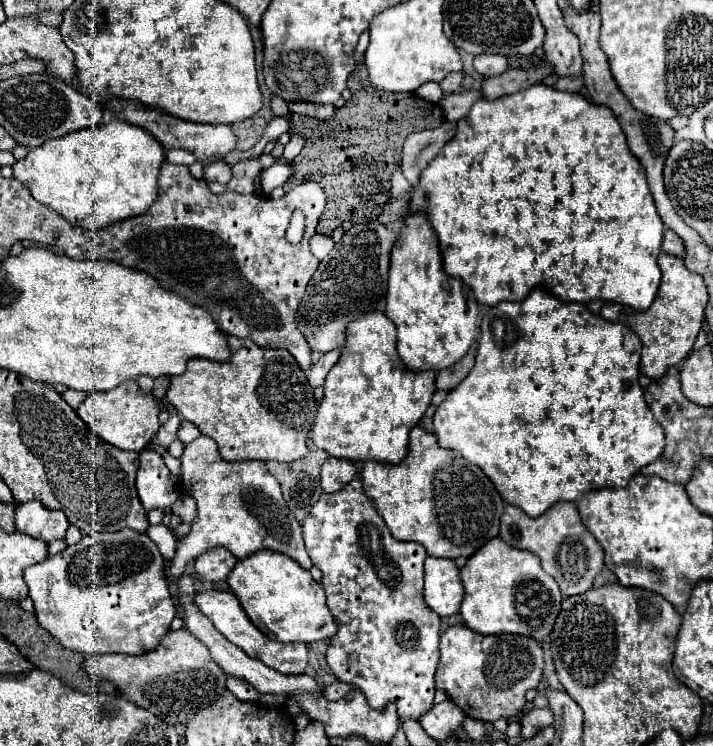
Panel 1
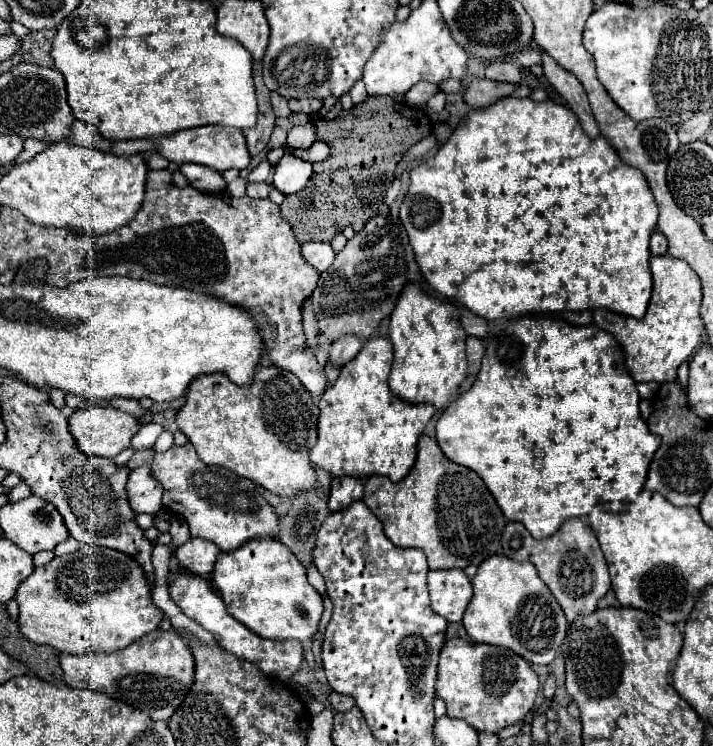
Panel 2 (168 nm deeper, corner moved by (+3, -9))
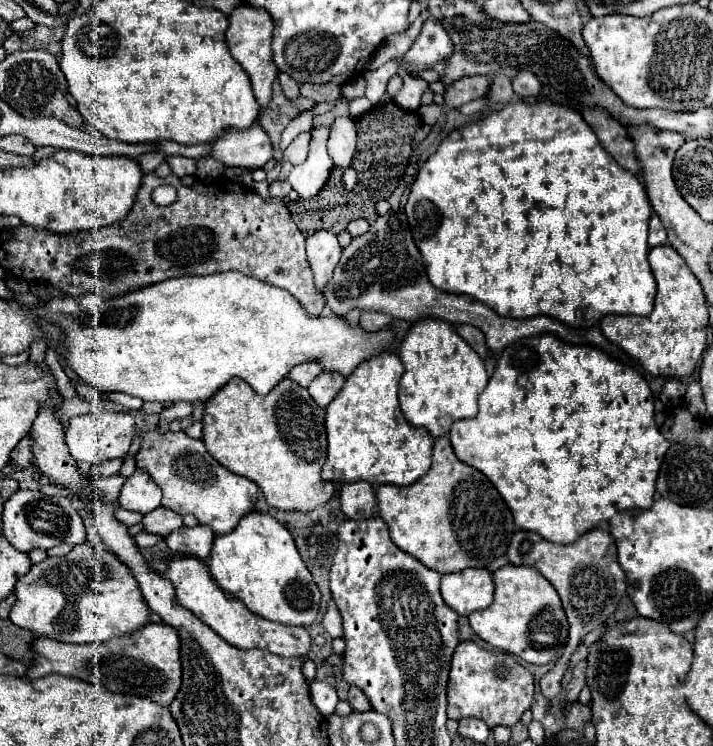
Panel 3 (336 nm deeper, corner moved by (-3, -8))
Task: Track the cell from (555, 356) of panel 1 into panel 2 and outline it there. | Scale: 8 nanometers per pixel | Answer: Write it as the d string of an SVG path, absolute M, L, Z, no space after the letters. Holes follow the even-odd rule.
M524 317L524 319L508 323L502 329L502 333L488 345L486 357L482 361L482 369L478 373L476 383L466 393L462 393L438 417L436 439L438 439L438 445L440 445L442 453L450 461L468 467L482 477L482 481L486 483L486 487L494 495L496 503L500 505L500 509L508 517L508 521L518 521L532 533L534 539L544 539L544 537L554 535L566 519L586 517L594 509L596 503L606 503L606 501L608 503L612 503L612 501L630 503L630 501L636 501L636 497L644 489L646 475L648 475L648 465L650 465L656 449L660 447L660 437L648 431L648 425L640 417L638 403L640 403L640 395L638 395L638 389L636 389L636 381L626 373L626 367L624 367L624 361L622 361L622 349L618 349L618 343L614 341L614 337L608 337L608 333L602 333L602 329L596 329L596 325L592 325L592 327L572 327L572 325L568 325L564 321L558 321L558 319L546 319L546 317L528 319L528 317Z

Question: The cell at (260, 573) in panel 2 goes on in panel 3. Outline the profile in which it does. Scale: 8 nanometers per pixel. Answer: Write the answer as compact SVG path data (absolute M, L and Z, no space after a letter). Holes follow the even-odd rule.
M250 512L240 520L236 530L232 530L230 534L216 536L208 558L208 568L216 584L234 598L238 598L240 602L244 602L246 608L250 608L250 612L254 612L256 616L262 616L272 622L280 622L288 626L304 626L304 628L316 622L320 610L320 590L316 588L316 582L312 580L312 574L308 572L306 564L300 560L292 534L272 516Z

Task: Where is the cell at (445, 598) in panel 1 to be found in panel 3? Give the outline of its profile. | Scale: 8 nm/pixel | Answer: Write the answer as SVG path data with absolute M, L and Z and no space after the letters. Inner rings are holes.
M468 568L454 574L444 574L440 594L444 602L460 616L468 616L476 610L484 610L492 602L494 584L488 570Z

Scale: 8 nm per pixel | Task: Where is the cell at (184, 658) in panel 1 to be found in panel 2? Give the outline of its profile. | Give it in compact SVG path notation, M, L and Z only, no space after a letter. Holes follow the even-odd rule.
M156 629L116 653L84 653L84 655L60 653L58 661L62 667L62 679L66 685L80 687L80 689L96 689L100 693L106 693L112 699L124 701L124 703L148 713L154 721L156 719L168 721L172 717L174 709L178 709L178 705L190 691L190 685L194 681L194 657L192 657L188 645L182 641L182 637L174 631Z

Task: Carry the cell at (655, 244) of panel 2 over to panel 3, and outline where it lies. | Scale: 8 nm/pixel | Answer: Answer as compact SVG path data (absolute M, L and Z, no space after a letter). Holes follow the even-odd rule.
M656 214L650 218L650 236L648 236L648 246L662 246L666 244L666 230Z

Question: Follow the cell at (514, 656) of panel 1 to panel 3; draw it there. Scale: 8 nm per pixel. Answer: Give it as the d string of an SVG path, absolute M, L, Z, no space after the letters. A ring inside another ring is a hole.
M460 642L452 662L448 678L448 718L480 718L490 728L504 724L514 726L520 716L530 708L534 700L534 676L514 660L510 654L490 652L476 642Z

